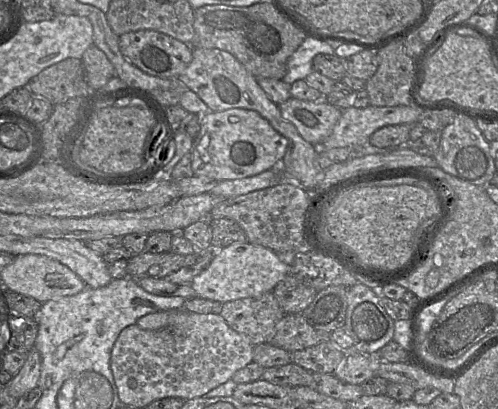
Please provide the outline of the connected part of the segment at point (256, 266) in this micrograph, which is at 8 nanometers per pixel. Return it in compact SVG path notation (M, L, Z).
M248 241L233 242L214 251L211 263L194 277L191 287L199 298L226 303L243 298L260 297L271 292L288 274L290 266L282 262L273 250Z

